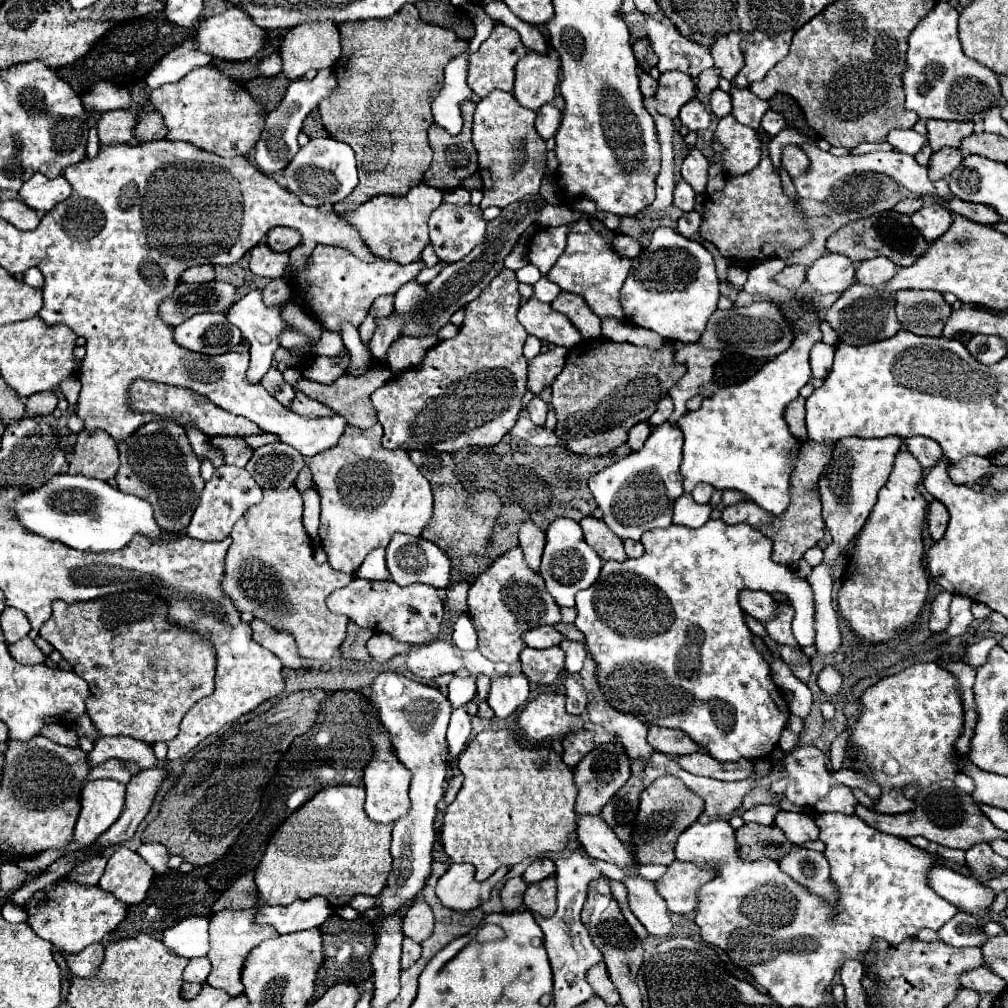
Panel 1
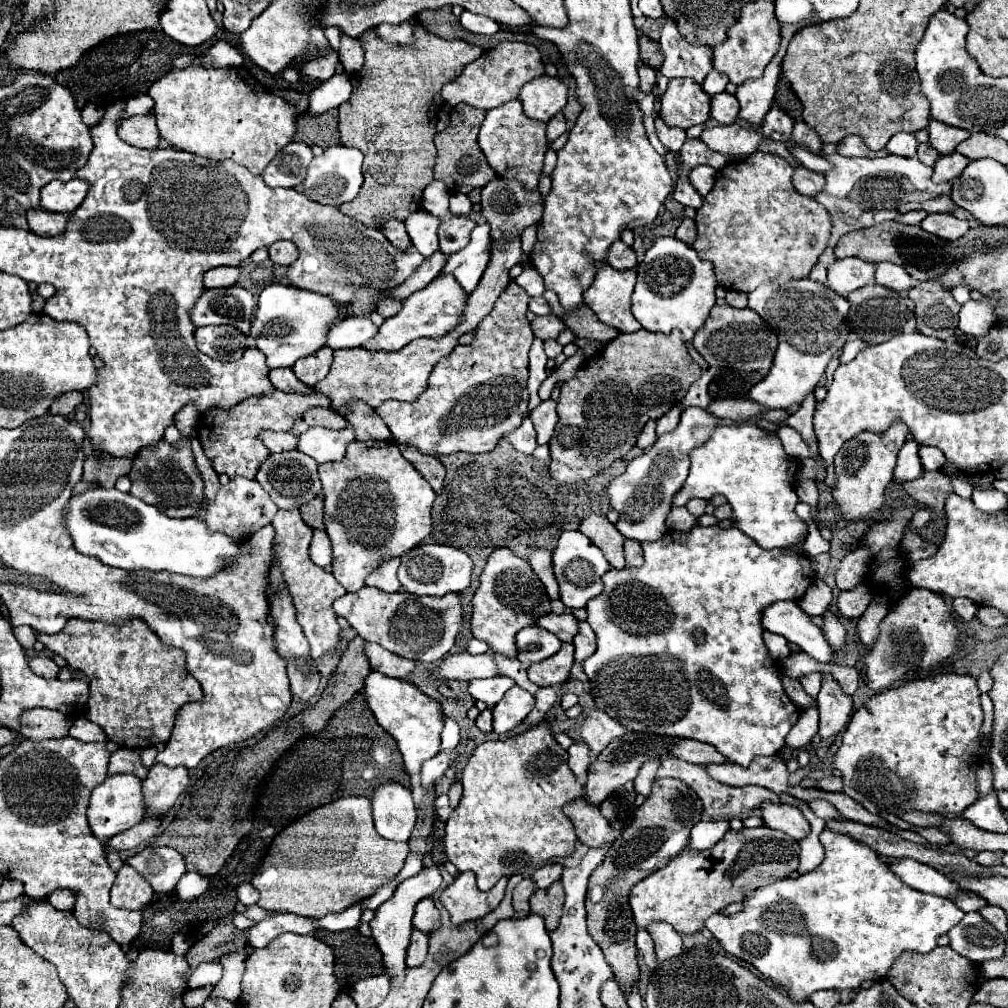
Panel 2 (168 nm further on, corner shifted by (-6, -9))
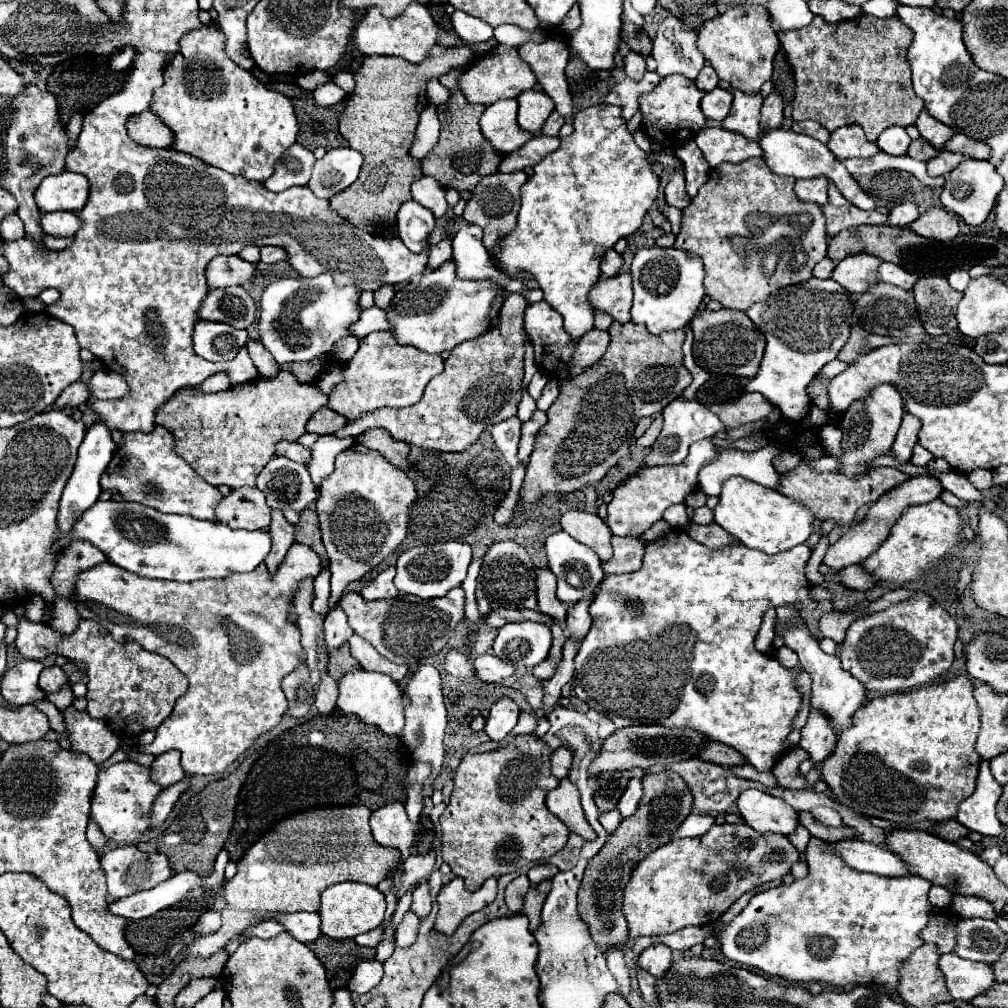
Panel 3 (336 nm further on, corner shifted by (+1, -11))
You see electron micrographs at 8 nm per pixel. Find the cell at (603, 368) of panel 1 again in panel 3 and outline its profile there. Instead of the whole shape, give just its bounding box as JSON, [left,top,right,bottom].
[518,321,692,507]

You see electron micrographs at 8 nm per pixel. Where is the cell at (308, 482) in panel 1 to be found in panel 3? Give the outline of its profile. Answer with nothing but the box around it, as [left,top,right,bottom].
[296,509,328,567]

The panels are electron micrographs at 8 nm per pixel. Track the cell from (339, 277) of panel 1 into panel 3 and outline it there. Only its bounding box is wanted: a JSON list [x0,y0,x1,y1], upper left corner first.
[428,237,452,269]

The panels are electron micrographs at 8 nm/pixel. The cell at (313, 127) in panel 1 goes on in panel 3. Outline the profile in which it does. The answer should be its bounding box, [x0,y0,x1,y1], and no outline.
[270,83,348,151]

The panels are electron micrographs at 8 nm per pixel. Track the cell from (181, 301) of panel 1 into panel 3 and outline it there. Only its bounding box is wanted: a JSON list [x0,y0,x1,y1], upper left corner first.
[198,287,256,329]

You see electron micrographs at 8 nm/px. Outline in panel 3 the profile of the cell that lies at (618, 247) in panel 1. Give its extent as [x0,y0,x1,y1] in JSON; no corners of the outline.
[600,249,622,277]

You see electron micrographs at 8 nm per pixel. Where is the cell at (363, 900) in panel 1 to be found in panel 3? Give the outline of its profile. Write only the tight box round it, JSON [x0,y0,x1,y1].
[316,882,386,939]

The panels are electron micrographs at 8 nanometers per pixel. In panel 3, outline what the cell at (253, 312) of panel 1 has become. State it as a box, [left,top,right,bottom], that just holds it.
[258,273,360,363]

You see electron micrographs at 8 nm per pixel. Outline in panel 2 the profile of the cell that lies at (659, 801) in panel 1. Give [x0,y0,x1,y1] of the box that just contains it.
[587,779,703,991]

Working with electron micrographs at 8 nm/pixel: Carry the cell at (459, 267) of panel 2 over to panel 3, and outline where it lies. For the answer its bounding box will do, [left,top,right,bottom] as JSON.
[452,225,542,303]

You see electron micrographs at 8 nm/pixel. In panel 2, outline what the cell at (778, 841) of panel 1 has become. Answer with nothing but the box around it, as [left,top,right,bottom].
[629,827,799,933]

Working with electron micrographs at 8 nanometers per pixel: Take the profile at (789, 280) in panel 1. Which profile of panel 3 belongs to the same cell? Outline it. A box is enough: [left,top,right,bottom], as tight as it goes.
[814,257,836,279]

